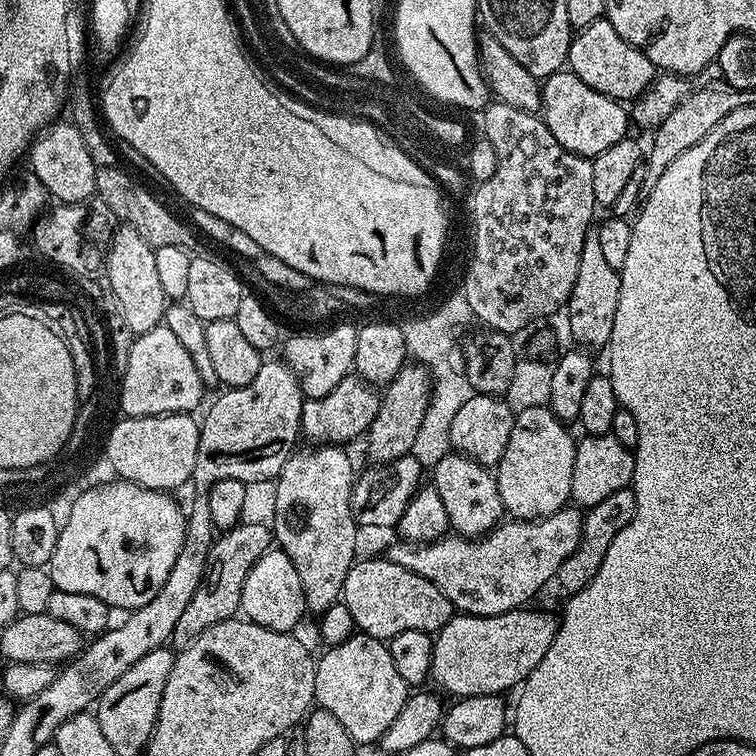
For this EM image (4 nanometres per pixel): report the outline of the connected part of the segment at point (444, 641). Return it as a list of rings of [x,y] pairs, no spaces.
[[[532,607],[515,608],[497,616],[453,614],[446,622],[446,626],[442,626],[440,631],[435,633],[432,641],[431,683],[436,683],[435,687],[441,693],[449,692],[452,698],[481,696],[482,694],[499,696],[508,694],[511,688],[519,689],[534,670],[534,666],[542,662],[546,650],[550,650],[550,642],[554,642],[558,627],[555,615],[552,617],[550,613],[539,612],[538,609]]]

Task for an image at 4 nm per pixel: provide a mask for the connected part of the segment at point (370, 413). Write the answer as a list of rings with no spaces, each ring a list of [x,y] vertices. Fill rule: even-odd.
[[[349,374],[334,386],[334,390],[330,390],[330,394],[313,400],[305,399],[300,419],[303,439],[316,446],[344,446],[347,440],[356,440],[359,436],[361,439],[374,422],[374,414],[378,414],[380,398],[381,393],[367,380]]]

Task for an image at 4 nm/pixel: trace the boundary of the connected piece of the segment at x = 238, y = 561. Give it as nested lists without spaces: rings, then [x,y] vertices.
[[[241,522],[233,528],[221,531],[213,539],[202,582],[198,586],[198,590],[194,590],[194,598],[190,598],[186,611],[182,613],[182,618],[178,618],[178,626],[174,626],[174,634],[170,641],[173,649],[179,650],[188,647],[211,624],[231,620],[240,612],[242,586],[246,586],[246,574],[250,574],[254,562],[258,562],[258,558],[262,558],[262,554],[269,551],[273,544],[274,533],[267,523],[247,524],[247,522]]]

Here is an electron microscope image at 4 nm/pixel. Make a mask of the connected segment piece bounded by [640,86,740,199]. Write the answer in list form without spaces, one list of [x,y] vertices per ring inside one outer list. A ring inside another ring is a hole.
[[[708,86],[698,91],[691,91],[681,103],[679,103],[665,120],[660,123],[653,131],[652,150],[647,151],[646,163],[644,164],[645,176],[642,181],[640,192],[641,199],[650,196],[654,190],[655,182],[662,178],[666,166],[674,162],[675,158],[685,153],[690,146],[697,145],[726,116],[740,106],[739,93],[731,90],[729,87],[721,86],[716,88]]]

